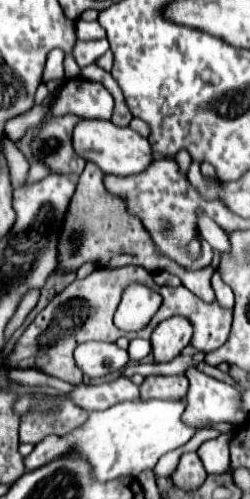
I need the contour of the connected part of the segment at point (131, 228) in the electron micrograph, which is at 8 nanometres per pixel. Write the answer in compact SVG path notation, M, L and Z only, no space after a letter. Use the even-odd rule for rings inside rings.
M87 163L83 175L79 177L77 191L71 199L71 205L63 223L63 231L59 235L59 267L61 269L65 271L79 269L87 261L93 261L101 267L141 265L151 273L167 269L169 273L177 275L191 293L195 293L207 303L215 301L215 293L211 289L211 275L215 273L215 269L203 267L201 271L189 271L181 267L179 263L173 263L171 259L157 255L157 249L153 247L153 241L149 239L149 233L145 231L143 223L137 217L127 213L125 203L119 197L107 193L107 189L103 187L103 171L95 163ZM117 255L129 255L135 259L115 259Z

